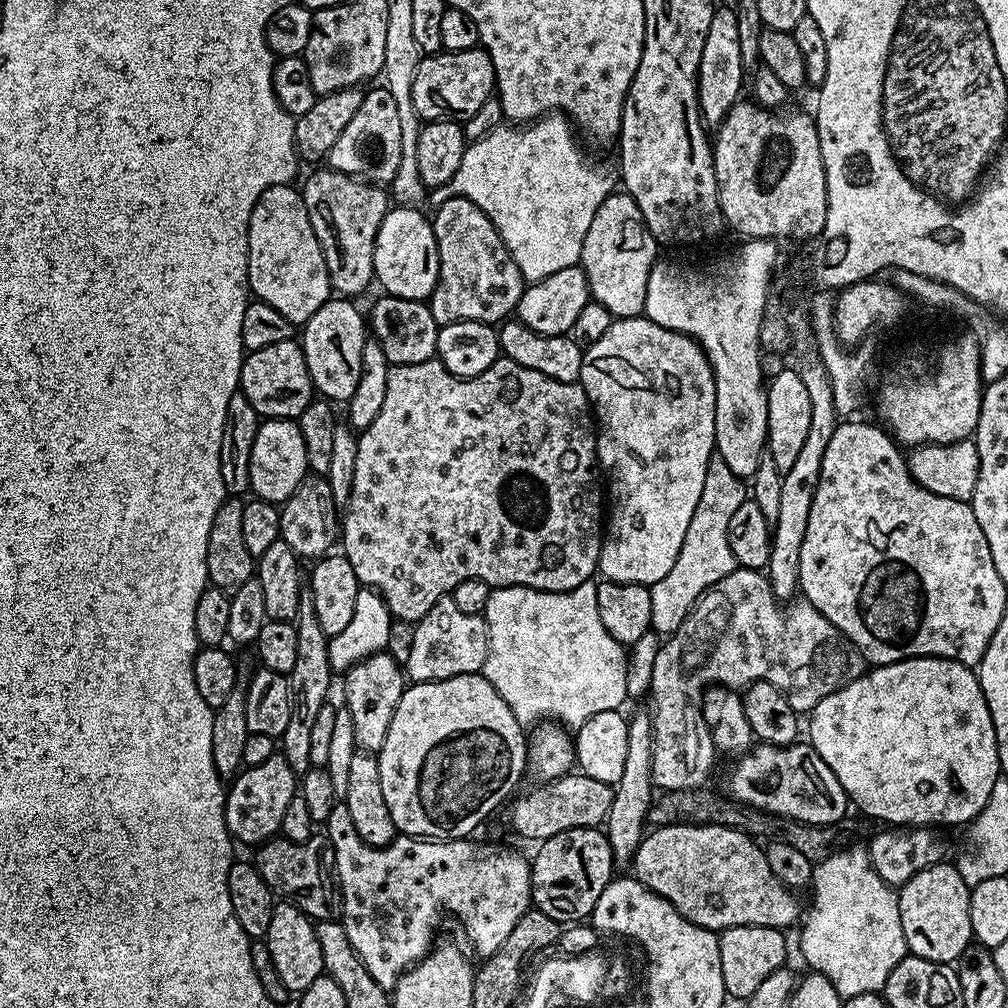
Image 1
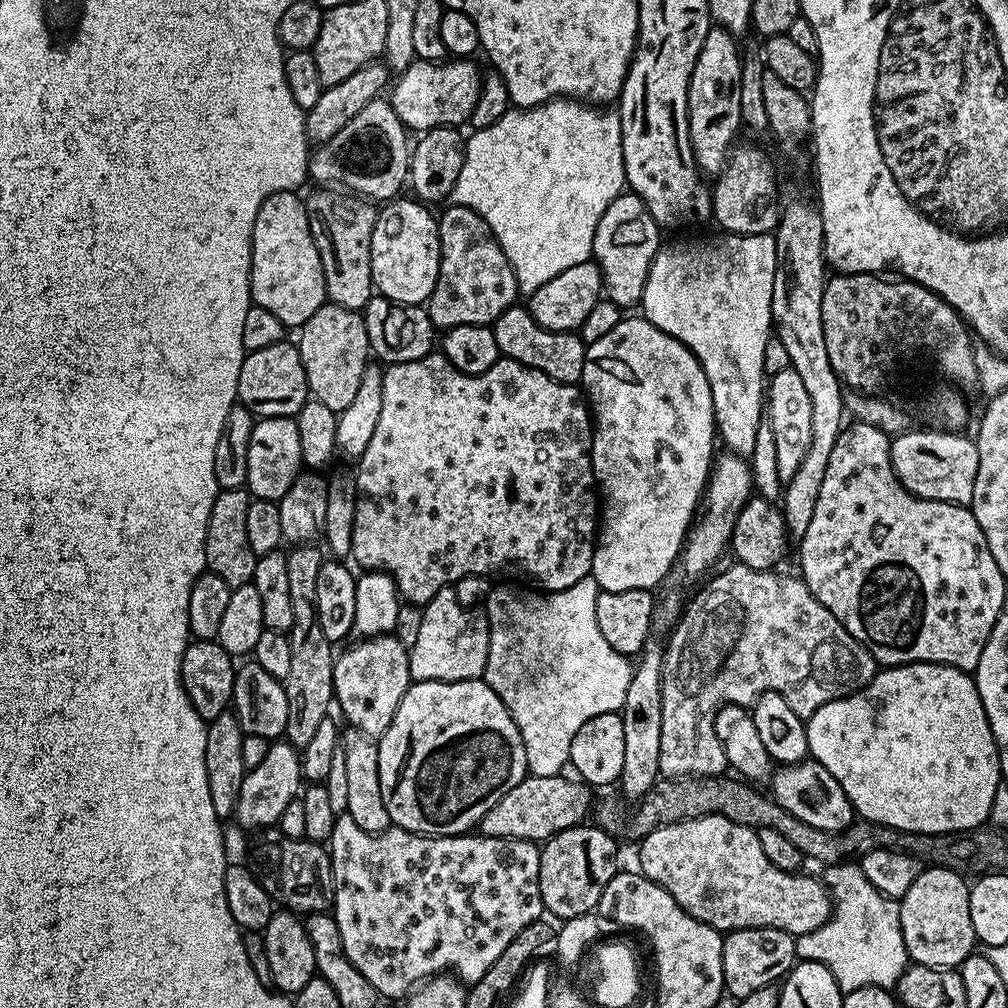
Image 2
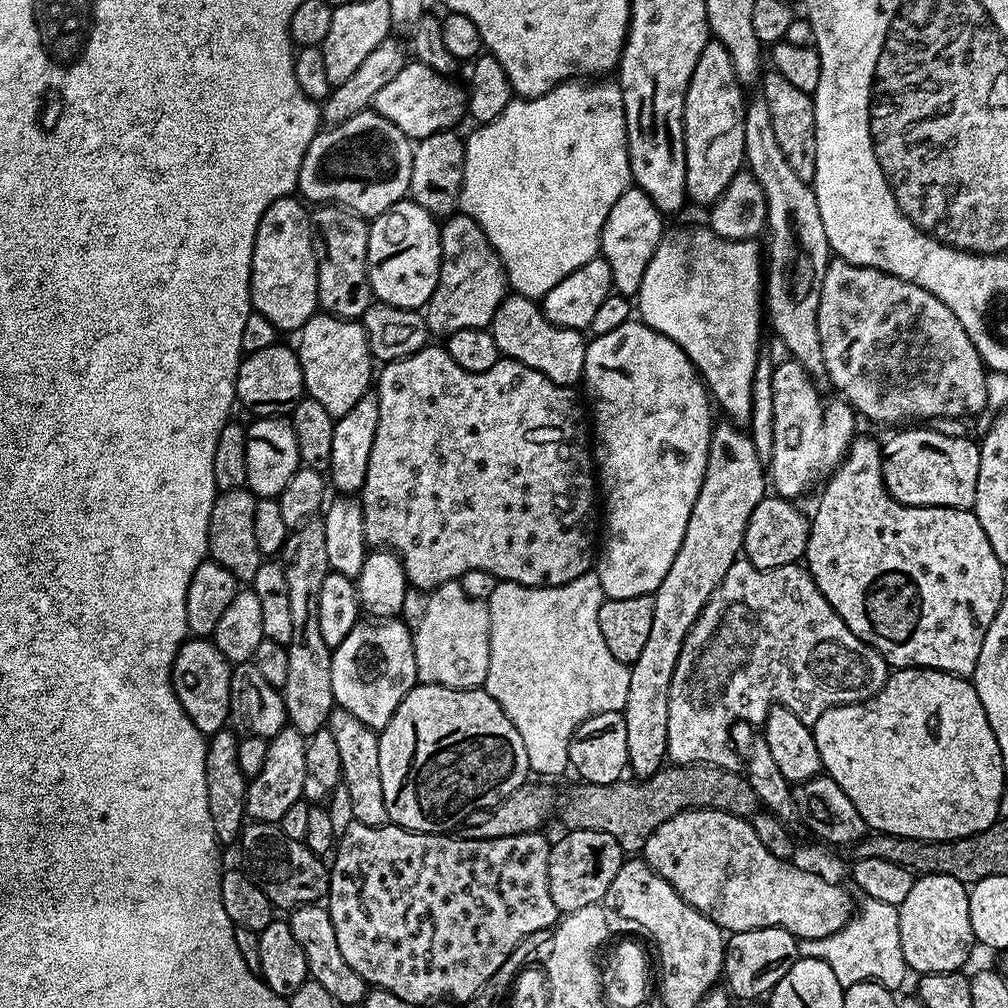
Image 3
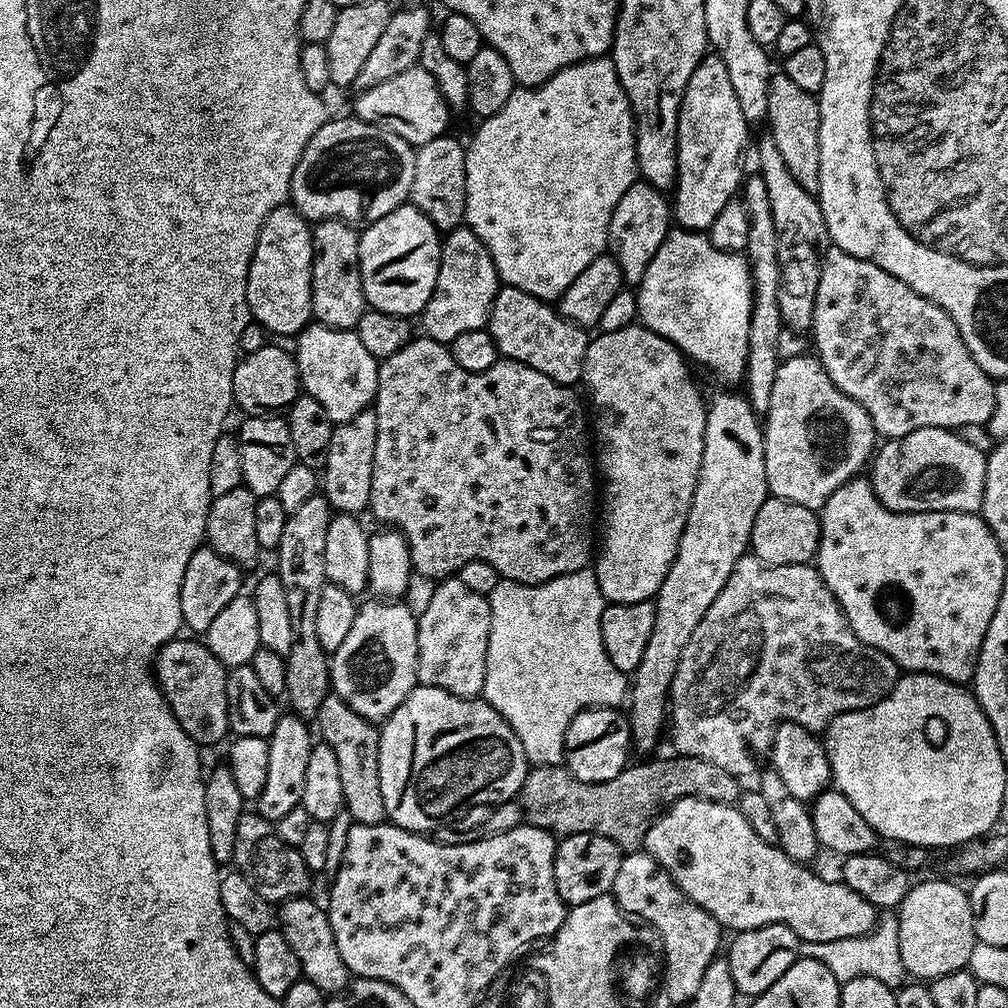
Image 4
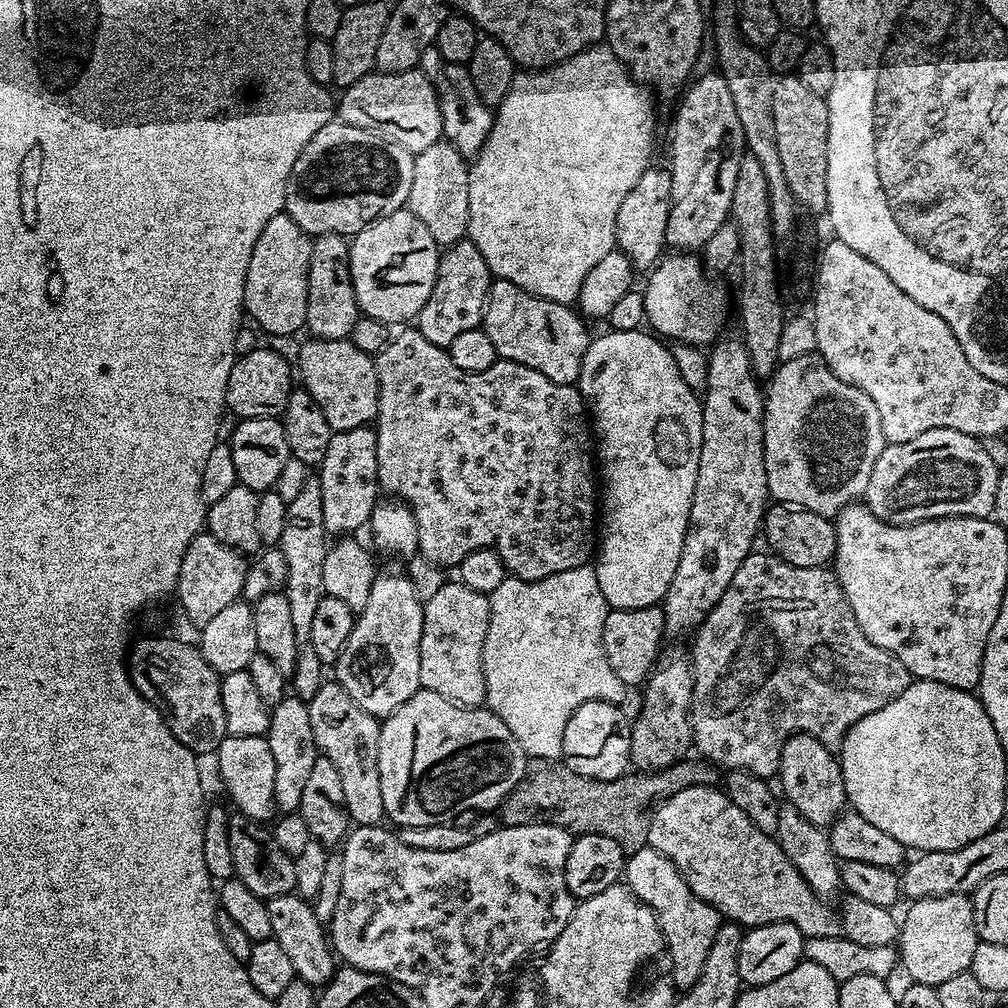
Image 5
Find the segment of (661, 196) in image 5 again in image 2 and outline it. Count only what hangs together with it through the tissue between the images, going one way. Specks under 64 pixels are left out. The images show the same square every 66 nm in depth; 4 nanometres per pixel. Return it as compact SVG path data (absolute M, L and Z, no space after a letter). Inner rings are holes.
M621 194L610 202L598 230L594 234L592 254L604 279L603 291L607 299L613 300L622 310L631 304L639 305L644 298L644 287L652 259L662 246L662 229L654 222L650 210L635 194Z

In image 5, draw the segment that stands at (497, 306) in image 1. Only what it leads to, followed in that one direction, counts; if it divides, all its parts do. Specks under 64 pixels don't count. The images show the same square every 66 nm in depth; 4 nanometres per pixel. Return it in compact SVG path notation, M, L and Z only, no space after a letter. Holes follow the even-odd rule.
M463 239L445 247L440 254L436 281L430 290L430 298L422 306L414 321L415 327L434 346L448 349L450 342L471 328L481 327L484 318L484 303L488 300L488 287L493 275L486 266L486 258L470 239Z

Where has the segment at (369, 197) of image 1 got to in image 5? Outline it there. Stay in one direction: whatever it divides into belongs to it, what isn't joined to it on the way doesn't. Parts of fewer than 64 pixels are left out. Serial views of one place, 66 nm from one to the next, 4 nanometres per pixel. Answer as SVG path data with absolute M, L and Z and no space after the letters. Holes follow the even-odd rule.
M326 234L312 240L310 270L308 271L308 297L306 298L307 331L317 340L347 340L354 330L354 322L362 313L350 274L349 241L338 234Z

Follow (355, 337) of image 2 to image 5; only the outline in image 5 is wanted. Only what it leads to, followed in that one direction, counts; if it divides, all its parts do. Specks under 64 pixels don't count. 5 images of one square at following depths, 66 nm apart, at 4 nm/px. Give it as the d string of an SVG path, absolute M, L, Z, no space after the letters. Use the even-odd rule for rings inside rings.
M308 338L308 341L300 348L300 368L298 364L298 376L304 379L302 384L303 391L310 394L310 398L314 398L314 402L318 402L318 406L322 406L322 414L326 414L326 422L330 422L333 432L341 432L342 430L354 430L355 428L369 427L375 421L378 415L378 402L380 401L380 383L376 377L376 362L369 353L358 350L358 346L354 346L351 339L347 340L317 340Z

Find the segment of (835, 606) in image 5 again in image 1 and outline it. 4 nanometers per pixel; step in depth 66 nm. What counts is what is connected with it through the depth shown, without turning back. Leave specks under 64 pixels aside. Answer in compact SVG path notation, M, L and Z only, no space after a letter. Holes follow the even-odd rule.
M738 566L700 597L682 626L661 643L658 658L654 658L650 689L653 785L664 792L677 792L702 788L709 783L708 775L716 764L718 753L700 717L699 706L709 685L743 690L754 682L765 680L791 699L795 712L808 714L824 696L842 690L842 686L850 686L850 682L863 676L865 671L864 655L829 620L822 618L809 600L796 598L785 607L777 600L774 590L770 590L770 582L763 571Z

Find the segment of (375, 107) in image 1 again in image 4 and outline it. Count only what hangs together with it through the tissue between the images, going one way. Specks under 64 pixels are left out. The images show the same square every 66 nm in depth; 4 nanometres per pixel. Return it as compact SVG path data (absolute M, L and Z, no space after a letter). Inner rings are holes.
M329 119L310 138L302 158L292 175L290 203L309 222L322 220L344 220L353 226L367 226L378 218L390 214L390 210L400 207L410 197L414 182L416 153L413 145L407 144L398 134L365 120Z

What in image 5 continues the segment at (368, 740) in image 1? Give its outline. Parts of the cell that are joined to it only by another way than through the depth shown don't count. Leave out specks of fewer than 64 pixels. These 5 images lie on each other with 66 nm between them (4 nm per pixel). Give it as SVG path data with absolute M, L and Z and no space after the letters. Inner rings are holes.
M377 571L374 578L374 586L370 586L370 598L366 602L363 612L355 617L352 625L352 633L346 642L346 646L342 650L342 654L335 662L334 676L335 683L342 686L342 690L346 690L346 694L350 694L350 698L354 698L354 702L358 702L358 706L362 706L362 710L366 710L366 714L377 718L387 718L391 716L394 710L398 710L398 706L402 706L412 697L415 692L421 691L420 679L418 678L418 662L420 661L420 643L422 642L422 622L424 621L424 606L415 593L414 586L411 584L411 578L403 571L400 572L384 572Z

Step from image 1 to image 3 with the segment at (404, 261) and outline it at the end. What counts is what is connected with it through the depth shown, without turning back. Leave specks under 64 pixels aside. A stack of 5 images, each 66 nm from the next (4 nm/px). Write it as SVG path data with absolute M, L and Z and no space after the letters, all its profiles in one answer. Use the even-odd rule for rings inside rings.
M411 198L399 200L371 221L368 229L368 281L379 303L423 309L440 273L440 224Z

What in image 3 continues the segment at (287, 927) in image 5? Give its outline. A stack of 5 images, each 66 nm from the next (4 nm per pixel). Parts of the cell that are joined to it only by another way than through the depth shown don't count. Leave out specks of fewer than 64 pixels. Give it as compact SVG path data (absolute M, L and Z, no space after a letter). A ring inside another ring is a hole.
M323 903L299 904L291 909L287 917L291 933L302 946L302 954L306 954L308 975L318 986L322 986L334 998L337 1005L352 1004L358 1006L368 995L370 986L346 962L342 949L338 947L338 938L334 934L334 922L330 922L330 914Z

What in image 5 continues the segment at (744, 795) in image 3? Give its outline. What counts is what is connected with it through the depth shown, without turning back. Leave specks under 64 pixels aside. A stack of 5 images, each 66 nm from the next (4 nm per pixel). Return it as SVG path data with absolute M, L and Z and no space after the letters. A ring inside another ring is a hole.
M546 758L529 759L524 765L518 786L514 786L512 793L500 805L498 820L504 826L541 822L553 824L562 826L576 836L602 834L602 838L618 842L626 854L631 854L636 851L638 842L647 837L656 809L674 798L678 790L717 783L717 769L711 763L692 759L685 758L676 764L659 768L656 772L636 770L613 780L592 780L588 776L579 776L563 762L553 762Z

